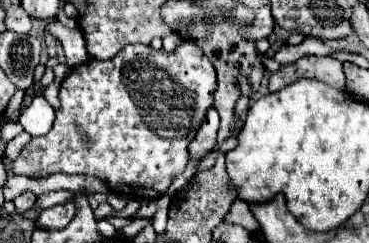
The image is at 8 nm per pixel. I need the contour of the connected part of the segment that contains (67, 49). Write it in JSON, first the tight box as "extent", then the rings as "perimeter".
{"extent":[46,21,88,67],"perimeter":[[[50,21],[46,29],[60,41],[60,45],[64,49],[64,55],[66,55],[66,65],[68,67],[76,67],[76,65],[80,65],[82,61],[88,59],[84,37],[76,27],[70,29],[70,27],[62,25],[60,21]]]}

